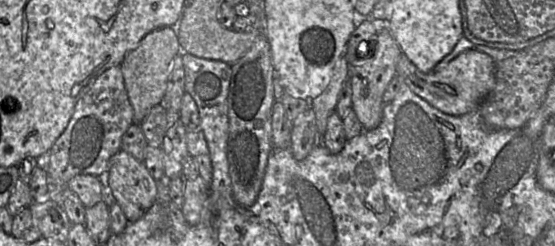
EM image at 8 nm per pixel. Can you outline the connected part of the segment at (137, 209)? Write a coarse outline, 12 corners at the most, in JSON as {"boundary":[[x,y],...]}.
{"boundary":[[124,150],[109,161],[108,189],[130,218],[158,196],[156,179]]}

